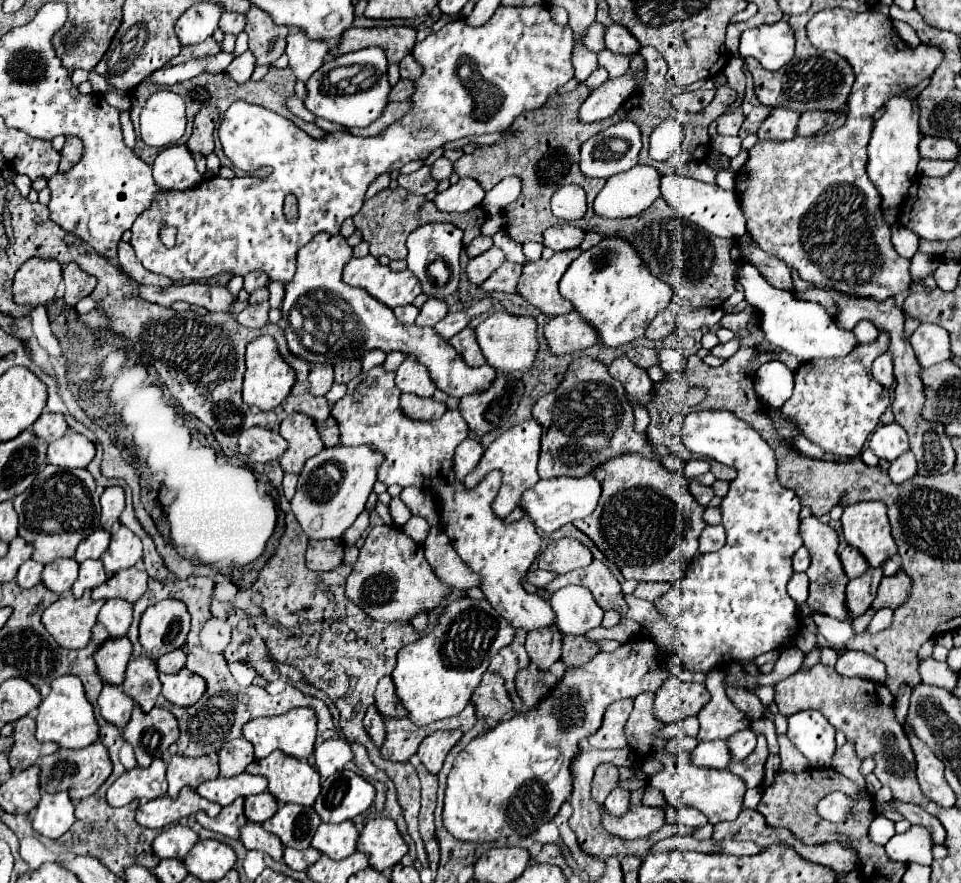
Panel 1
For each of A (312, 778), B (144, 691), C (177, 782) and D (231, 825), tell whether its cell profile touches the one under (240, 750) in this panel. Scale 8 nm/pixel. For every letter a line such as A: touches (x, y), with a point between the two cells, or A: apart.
A: touches (248, 764)
B: apart
C: touches (218, 767)
D: apart

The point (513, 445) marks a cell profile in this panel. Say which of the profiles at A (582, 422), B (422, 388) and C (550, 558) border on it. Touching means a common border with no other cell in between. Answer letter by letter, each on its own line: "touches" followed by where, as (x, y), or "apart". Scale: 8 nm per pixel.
A: touches (540, 445)
B: apart
C: apart

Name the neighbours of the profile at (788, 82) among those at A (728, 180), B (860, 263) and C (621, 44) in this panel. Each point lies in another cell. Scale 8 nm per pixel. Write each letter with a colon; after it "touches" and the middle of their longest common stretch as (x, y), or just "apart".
A: apart
B: touches (836, 54)
C: apart

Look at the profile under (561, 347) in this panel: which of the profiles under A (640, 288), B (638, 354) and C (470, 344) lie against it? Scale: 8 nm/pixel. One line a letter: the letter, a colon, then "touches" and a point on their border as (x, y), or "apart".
A: touches (588, 322)
B: apart
C: apart

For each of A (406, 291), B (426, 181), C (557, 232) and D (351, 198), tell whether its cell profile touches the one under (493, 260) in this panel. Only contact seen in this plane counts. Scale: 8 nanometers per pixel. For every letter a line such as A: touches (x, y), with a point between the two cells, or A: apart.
A: apart
B: apart
C: apart
D: apart

